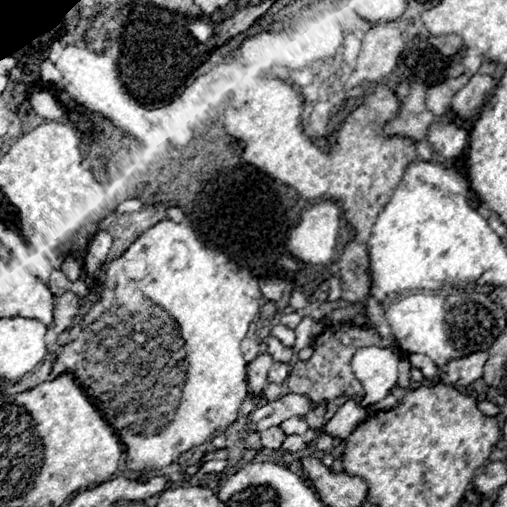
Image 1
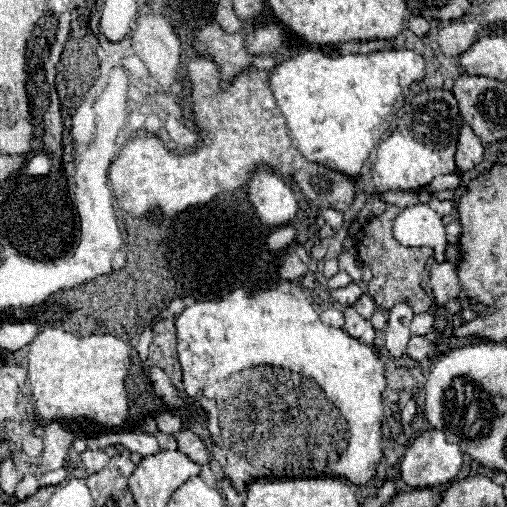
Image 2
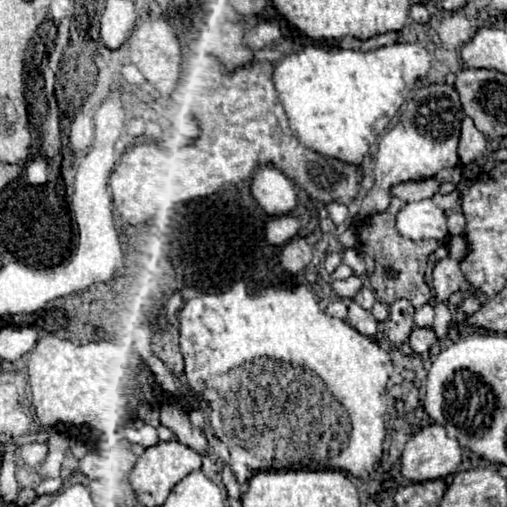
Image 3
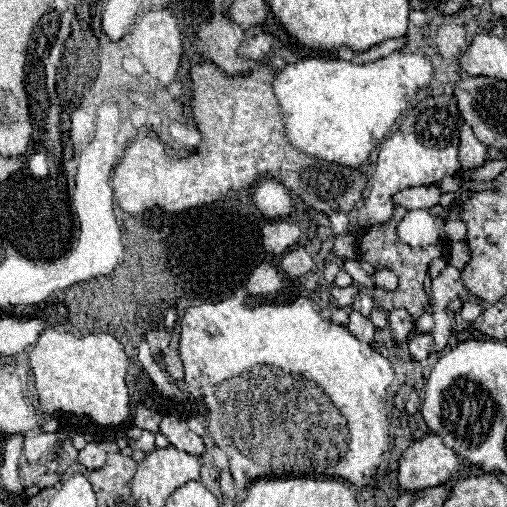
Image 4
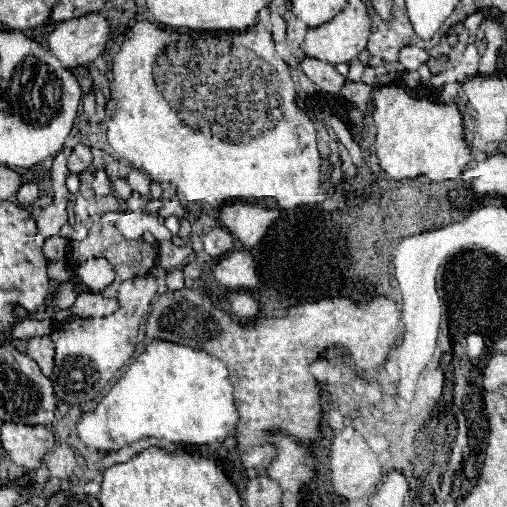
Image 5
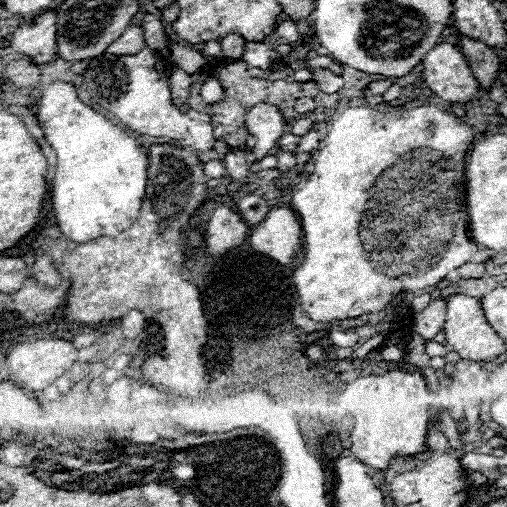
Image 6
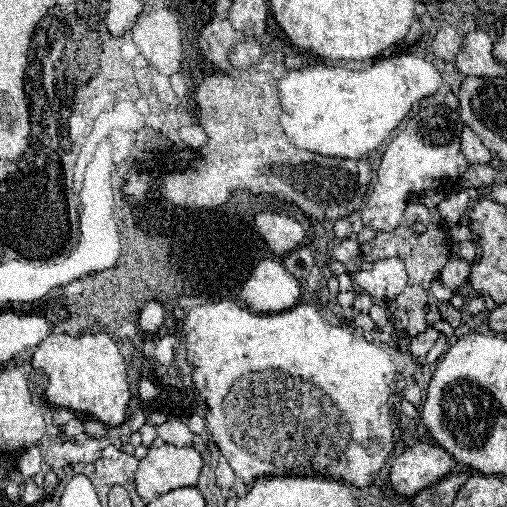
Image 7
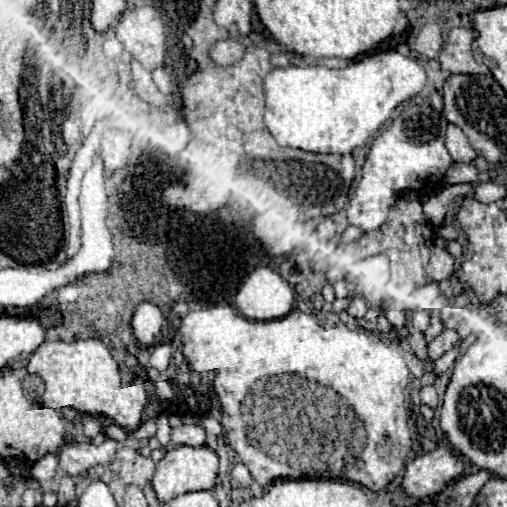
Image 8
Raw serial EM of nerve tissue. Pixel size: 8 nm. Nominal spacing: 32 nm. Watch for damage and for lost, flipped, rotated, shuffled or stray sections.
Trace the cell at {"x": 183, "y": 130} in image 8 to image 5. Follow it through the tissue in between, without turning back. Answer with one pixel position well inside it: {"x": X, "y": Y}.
{"x": 322, "y": 371}

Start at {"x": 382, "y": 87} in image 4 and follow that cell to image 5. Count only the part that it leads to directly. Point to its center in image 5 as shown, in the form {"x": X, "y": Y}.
{"x": 172, "y": 391}

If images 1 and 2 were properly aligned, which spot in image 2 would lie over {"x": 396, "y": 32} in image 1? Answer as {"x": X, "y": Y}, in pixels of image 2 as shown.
{"x": 149, "y": 20}

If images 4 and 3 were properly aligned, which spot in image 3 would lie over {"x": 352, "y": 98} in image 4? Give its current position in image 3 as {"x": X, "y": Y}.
{"x": 353, "y": 90}

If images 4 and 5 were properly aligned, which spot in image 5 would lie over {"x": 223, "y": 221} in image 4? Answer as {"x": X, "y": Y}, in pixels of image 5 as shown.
{"x": 292, "y": 285}

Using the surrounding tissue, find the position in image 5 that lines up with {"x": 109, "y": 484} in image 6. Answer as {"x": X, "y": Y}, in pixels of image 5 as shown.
{"x": 480, "y": 422}

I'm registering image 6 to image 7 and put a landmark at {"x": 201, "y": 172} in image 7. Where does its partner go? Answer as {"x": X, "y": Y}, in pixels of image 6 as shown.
{"x": 168, "y": 311}

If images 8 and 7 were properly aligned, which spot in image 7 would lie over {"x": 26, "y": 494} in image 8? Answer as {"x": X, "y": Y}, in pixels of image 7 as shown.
{"x": 10, "y": 491}

